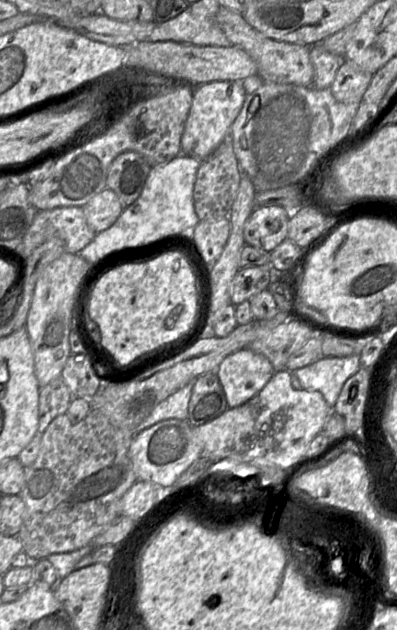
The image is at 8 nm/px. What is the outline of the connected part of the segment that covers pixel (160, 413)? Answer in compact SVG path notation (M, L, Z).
M190 381L183 388L156 405L151 413L137 426L136 433L163 420L187 420L188 404L193 387L194 381Z

